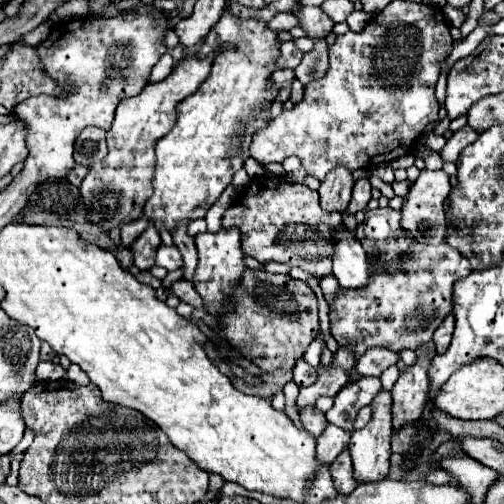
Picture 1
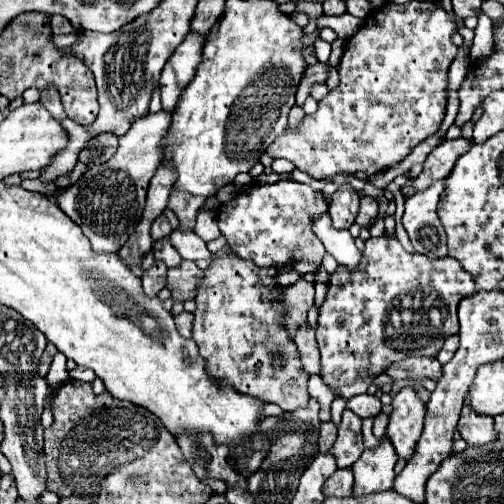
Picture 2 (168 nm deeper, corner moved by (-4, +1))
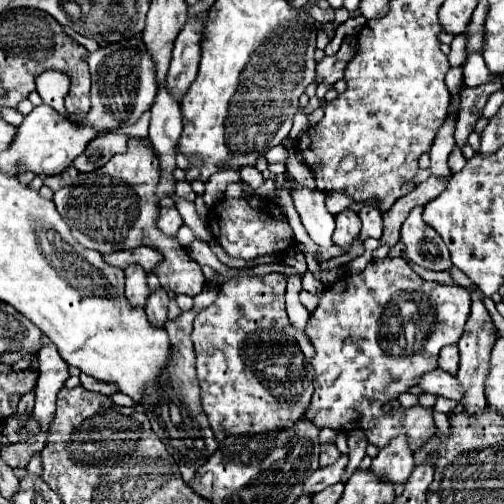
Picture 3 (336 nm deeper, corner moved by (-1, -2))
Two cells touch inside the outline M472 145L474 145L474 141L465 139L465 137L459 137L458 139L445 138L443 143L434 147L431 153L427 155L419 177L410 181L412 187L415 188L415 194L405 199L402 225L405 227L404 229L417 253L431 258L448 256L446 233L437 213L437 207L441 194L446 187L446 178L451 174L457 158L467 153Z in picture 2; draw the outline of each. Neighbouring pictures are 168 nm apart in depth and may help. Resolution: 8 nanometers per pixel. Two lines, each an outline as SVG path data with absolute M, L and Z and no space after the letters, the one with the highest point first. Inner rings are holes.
M465 137L445 138L443 143L434 147L431 153L427 155L419 177L410 181L412 187L415 188L414 191L422 191L423 188L430 187L432 182L447 178L451 174L457 158L467 153L472 145L474 145L474 141L465 139Z
M446 178L432 182L430 187L415 192L404 203L402 225L415 251L431 258L448 256L446 233L437 213Z

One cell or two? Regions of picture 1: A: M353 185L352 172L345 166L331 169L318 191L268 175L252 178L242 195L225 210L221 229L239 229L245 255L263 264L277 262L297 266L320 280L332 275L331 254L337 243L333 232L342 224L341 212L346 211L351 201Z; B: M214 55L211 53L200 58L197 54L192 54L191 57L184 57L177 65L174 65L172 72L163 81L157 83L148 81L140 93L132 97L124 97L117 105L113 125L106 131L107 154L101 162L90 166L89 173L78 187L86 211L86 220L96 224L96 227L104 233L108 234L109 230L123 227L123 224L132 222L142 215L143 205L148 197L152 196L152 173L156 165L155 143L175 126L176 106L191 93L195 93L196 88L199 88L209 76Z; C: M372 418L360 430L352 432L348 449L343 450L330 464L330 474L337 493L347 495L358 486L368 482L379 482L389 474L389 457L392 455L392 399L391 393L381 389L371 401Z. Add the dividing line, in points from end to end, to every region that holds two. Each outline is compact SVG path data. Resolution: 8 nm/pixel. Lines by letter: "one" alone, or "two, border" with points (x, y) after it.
A: two, border (318, 191), (319, 204), (327, 211), (337, 211), (340, 214)
B: one
C: two, border (348, 448), (353, 476), (358, 483)

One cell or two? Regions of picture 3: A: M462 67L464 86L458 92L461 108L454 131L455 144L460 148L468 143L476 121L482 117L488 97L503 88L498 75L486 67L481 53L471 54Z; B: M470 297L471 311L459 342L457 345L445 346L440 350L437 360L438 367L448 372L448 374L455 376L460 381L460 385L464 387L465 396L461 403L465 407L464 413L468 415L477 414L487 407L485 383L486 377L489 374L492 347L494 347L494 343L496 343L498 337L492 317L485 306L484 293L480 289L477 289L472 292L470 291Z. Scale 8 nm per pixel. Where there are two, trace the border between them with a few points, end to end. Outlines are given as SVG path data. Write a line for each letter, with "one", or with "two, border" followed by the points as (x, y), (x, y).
A: two, border (498, 77), (475, 88), (464, 86)
B: two, border (457, 345), (459, 362), (455, 376)

